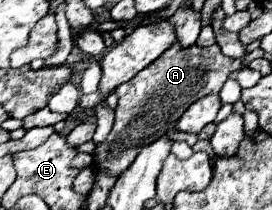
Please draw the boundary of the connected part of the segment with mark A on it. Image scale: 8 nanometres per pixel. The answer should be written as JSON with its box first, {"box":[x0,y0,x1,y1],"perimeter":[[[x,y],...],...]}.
{"box":[76,43,242,175],"perimeter":[[[174,43],[154,63],[150,63],[150,67],[144,67],[140,73],[136,73],[136,77],[116,87],[116,121],[108,139],[100,145],[94,145],[94,141],[86,141],[76,149],[96,153],[94,163],[98,163],[104,171],[112,175],[120,175],[136,159],[142,145],[152,143],[154,139],[158,139],[158,135],[164,135],[170,123],[174,123],[196,99],[208,93],[220,93],[228,75],[240,69],[240,65],[242,57],[226,57],[222,55],[218,45],[208,49],[202,49],[198,45],[182,49],[180,43]]]}

